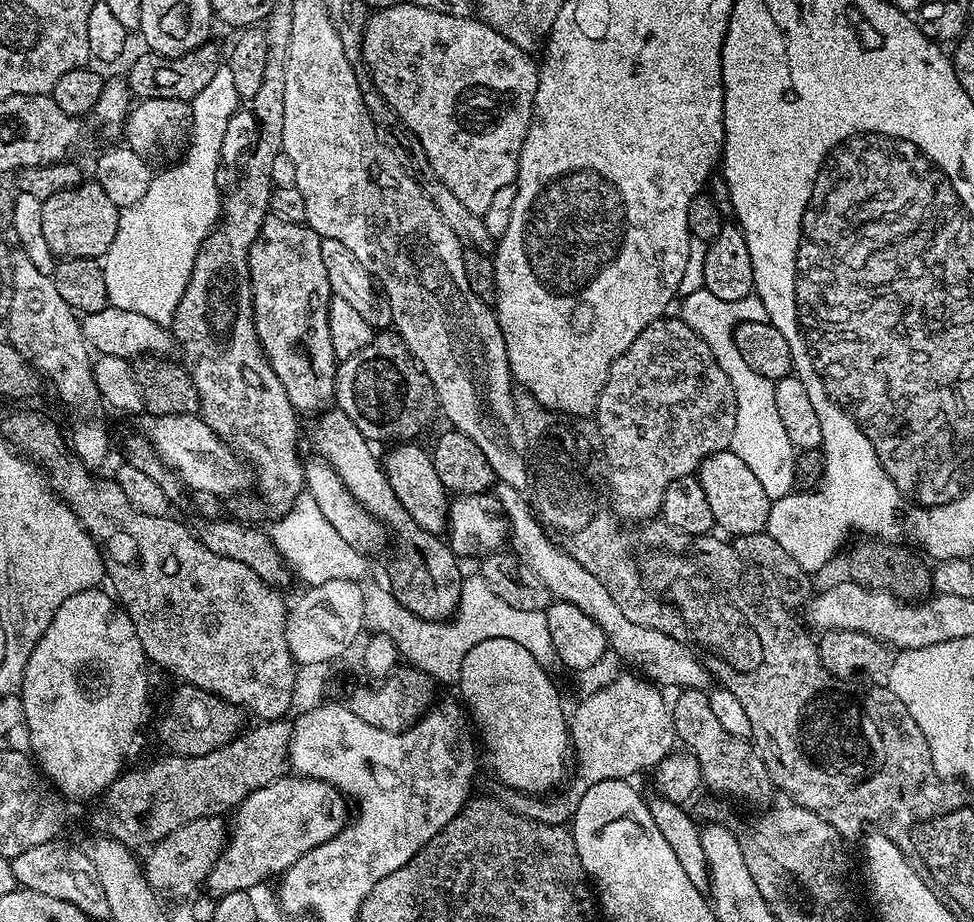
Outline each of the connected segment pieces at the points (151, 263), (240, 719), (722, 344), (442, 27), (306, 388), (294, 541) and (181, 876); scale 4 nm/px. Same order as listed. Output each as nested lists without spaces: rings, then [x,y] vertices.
[[[221,66],[190,102],[190,139],[182,156],[184,161],[165,172],[157,171],[150,190],[142,194],[140,201],[120,209],[118,234],[114,234],[114,242],[110,242],[110,250],[102,258],[111,307],[138,310],[138,314],[157,318],[170,318],[176,313],[200,247],[220,219],[222,191],[216,185],[220,147],[224,144],[228,123],[241,104],[230,70]]]
[[[181,683],[179,687],[169,698],[168,705],[156,724],[156,736],[168,747],[165,749],[169,753],[178,756],[210,754],[210,750],[218,750],[241,735],[245,727],[245,709],[192,684]]]
[[[703,287],[696,293],[683,297],[679,302],[679,319],[684,320],[686,326],[690,326],[690,330],[694,330],[694,334],[698,334],[702,342],[706,342],[706,346],[710,346],[718,366],[722,366],[726,378],[730,378],[730,386],[734,386],[736,421],[730,451],[738,454],[738,458],[742,458],[742,462],[750,466],[750,471],[758,478],[762,490],[766,490],[772,501],[793,495],[797,487],[795,484],[798,452],[792,447],[786,429],[782,426],[782,417],[778,414],[778,405],[774,402],[775,383],[750,370],[742,354],[738,354],[738,346],[734,342],[734,334],[739,324],[745,324],[748,320],[768,320],[766,306],[755,294],[738,298],[738,302],[722,302],[722,298],[714,298],[714,294],[710,294],[710,290]]]
[[[390,6],[373,11],[368,18],[368,25],[362,38],[362,54],[364,65],[370,70],[374,78],[374,86],[390,102],[390,106],[396,112],[399,123],[406,125],[409,130],[422,142],[422,150],[426,150],[426,158],[430,158],[430,166],[434,166],[434,174],[446,185],[451,192],[467,206],[474,210],[474,214],[483,216],[486,210],[490,210],[490,201],[494,194],[502,190],[502,186],[515,184],[516,175],[520,169],[520,156],[524,153],[526,134],[532,125],[532,107],[536,101],[536,91],[540,81],[540,69],[533,57],[514,46],[510,38],[506,38],[492,27],[491,24],[480,18],[472,16],[455,16],[454,14],[442,14],[438,10],[426,10],[422,6]]]
[[[269,215],[248,255],[258,342],[274,374],[282,382],[282,386],[286,386],[286,396],[300,414],[319,414],[336,398],[338,361],[334,354],[334,345],[330,343],[330,302],[333,295],[330,278],[326,278],[326,266],[322,263],[321,239],[307,223],[282,222],[282,218]]]
[[[307,490],[300,492],[291,508],[276,518],[272,525],[267,526],[266,533],[276,547],[281,561],[291,571],[293,568],[297,576],[305,580],[305,585],[311,586],[331,580],[359,581],[360,575],[368,568],[367,562],[364,561],[367,560],[365,553],[354,550],[354,546],[350,546],[350,542],[346,542],[338,534],[338,530],[334,530],[334,526],[318,508],[318,502]]]
[[[220,816],[194,818],[194,822],[178,826],[178,830],[166,834],[151,845],[147,849],[148,857],[143,857],[142,860],[142,871],[148,885],[158,894],[169,892],[172,896],[195,897],[196,887],[207,881],[210,870],[216,865],[216,860],[228,839],[229,829],[225,821],[224,824],[222,821]]]

